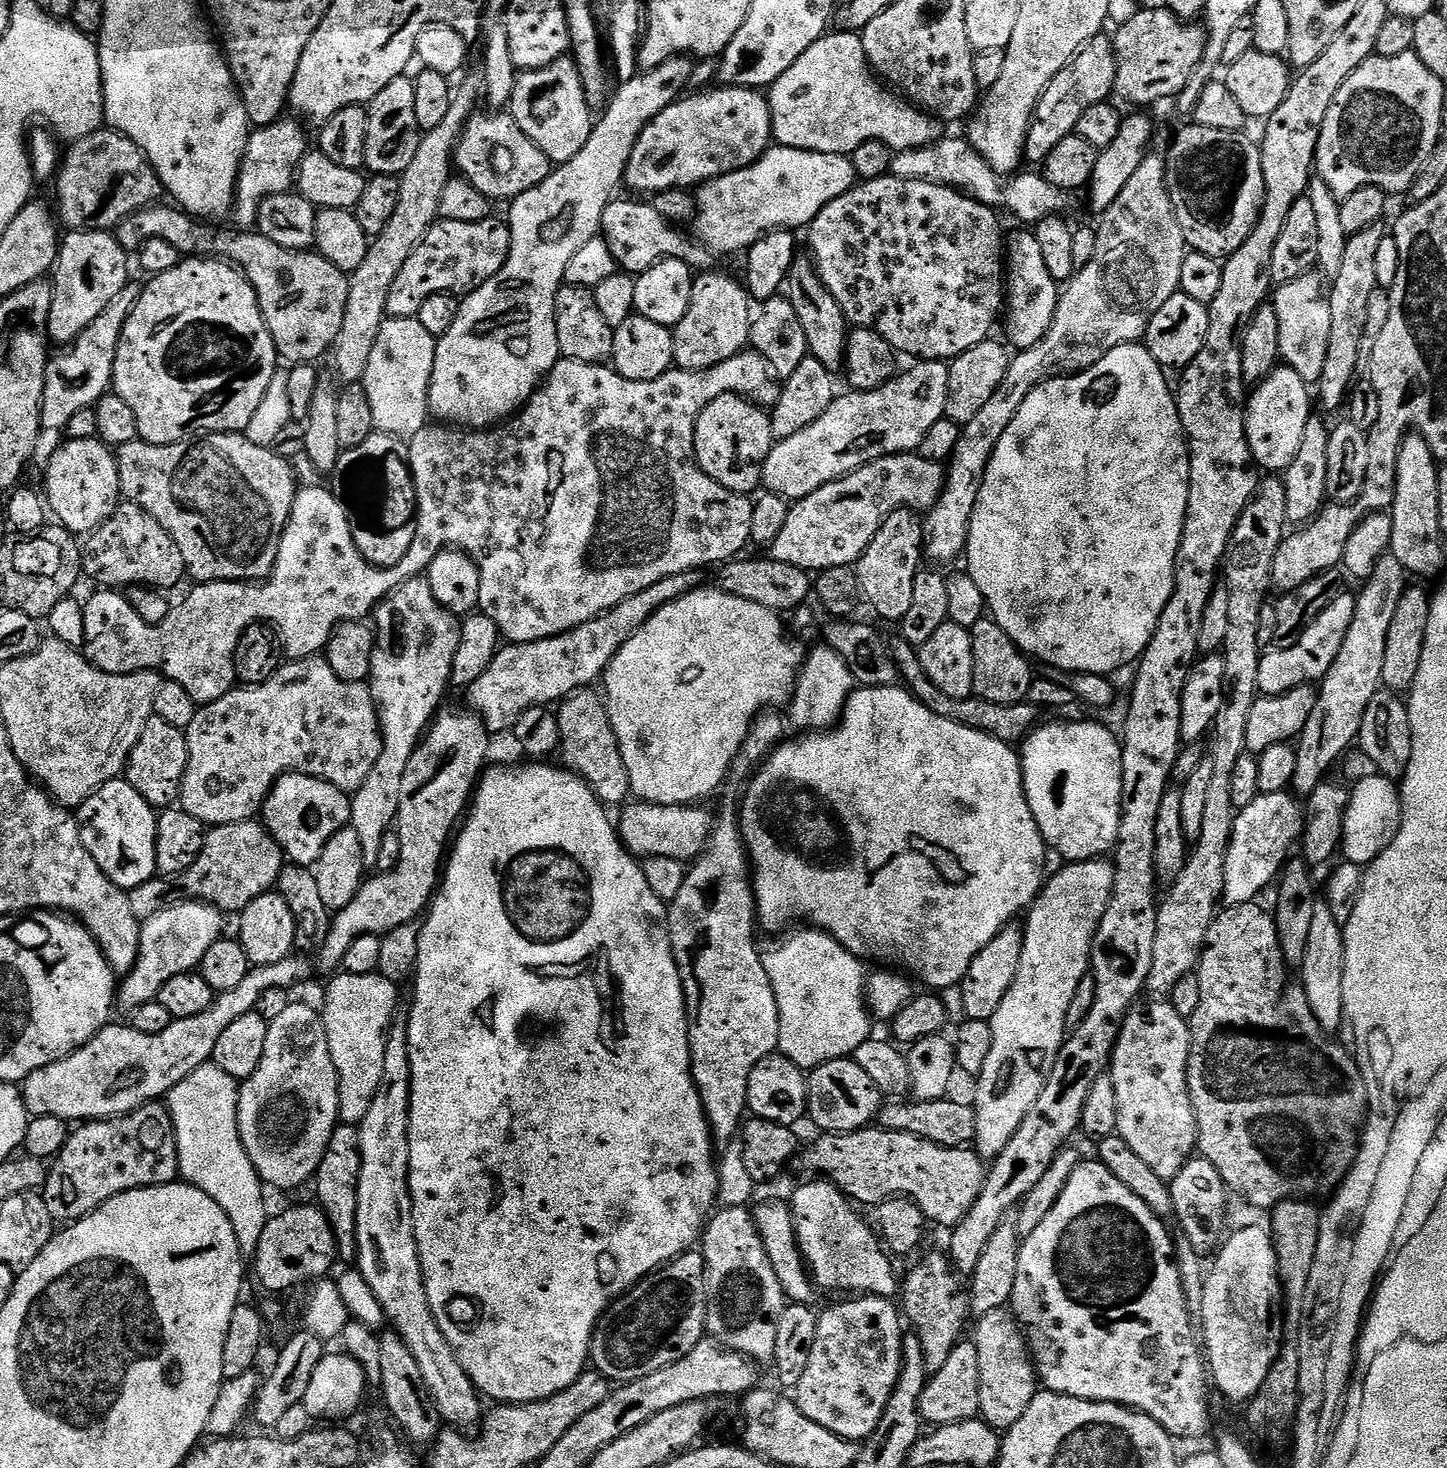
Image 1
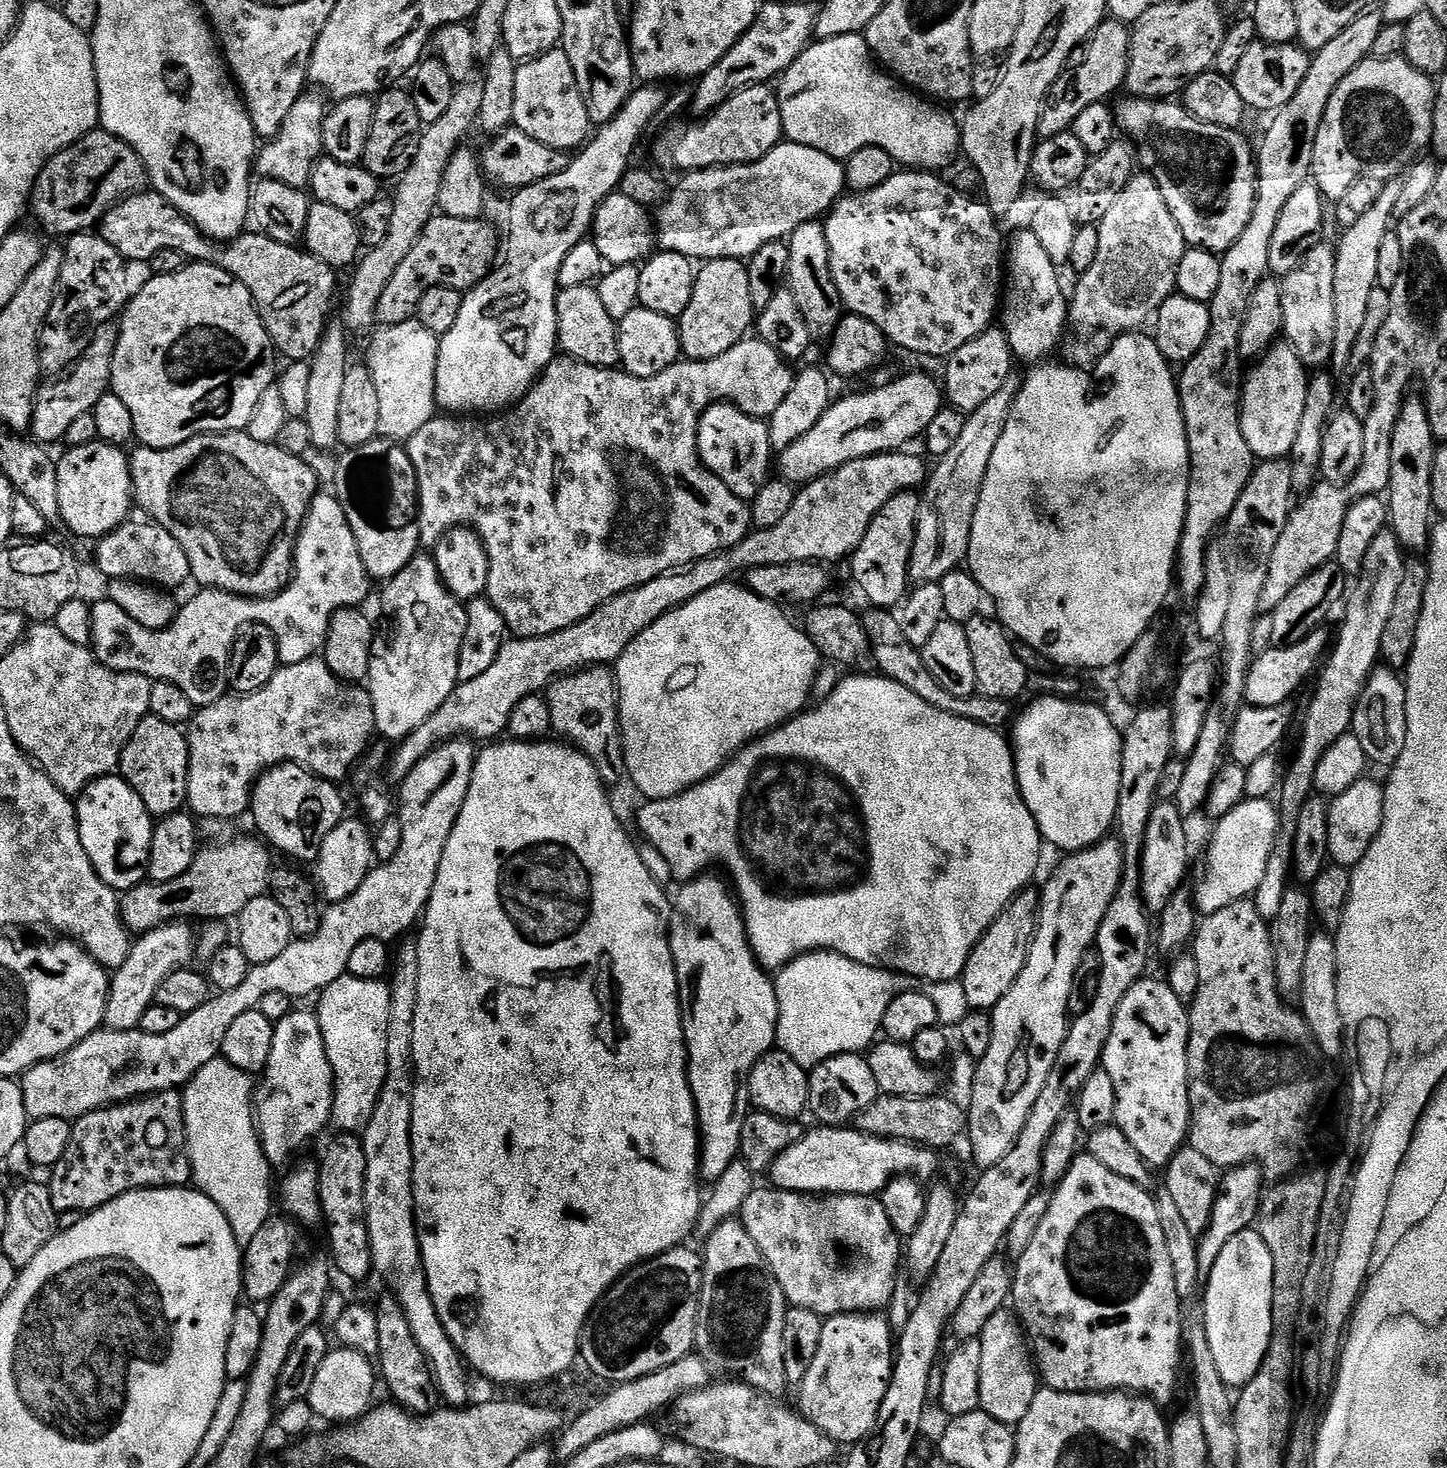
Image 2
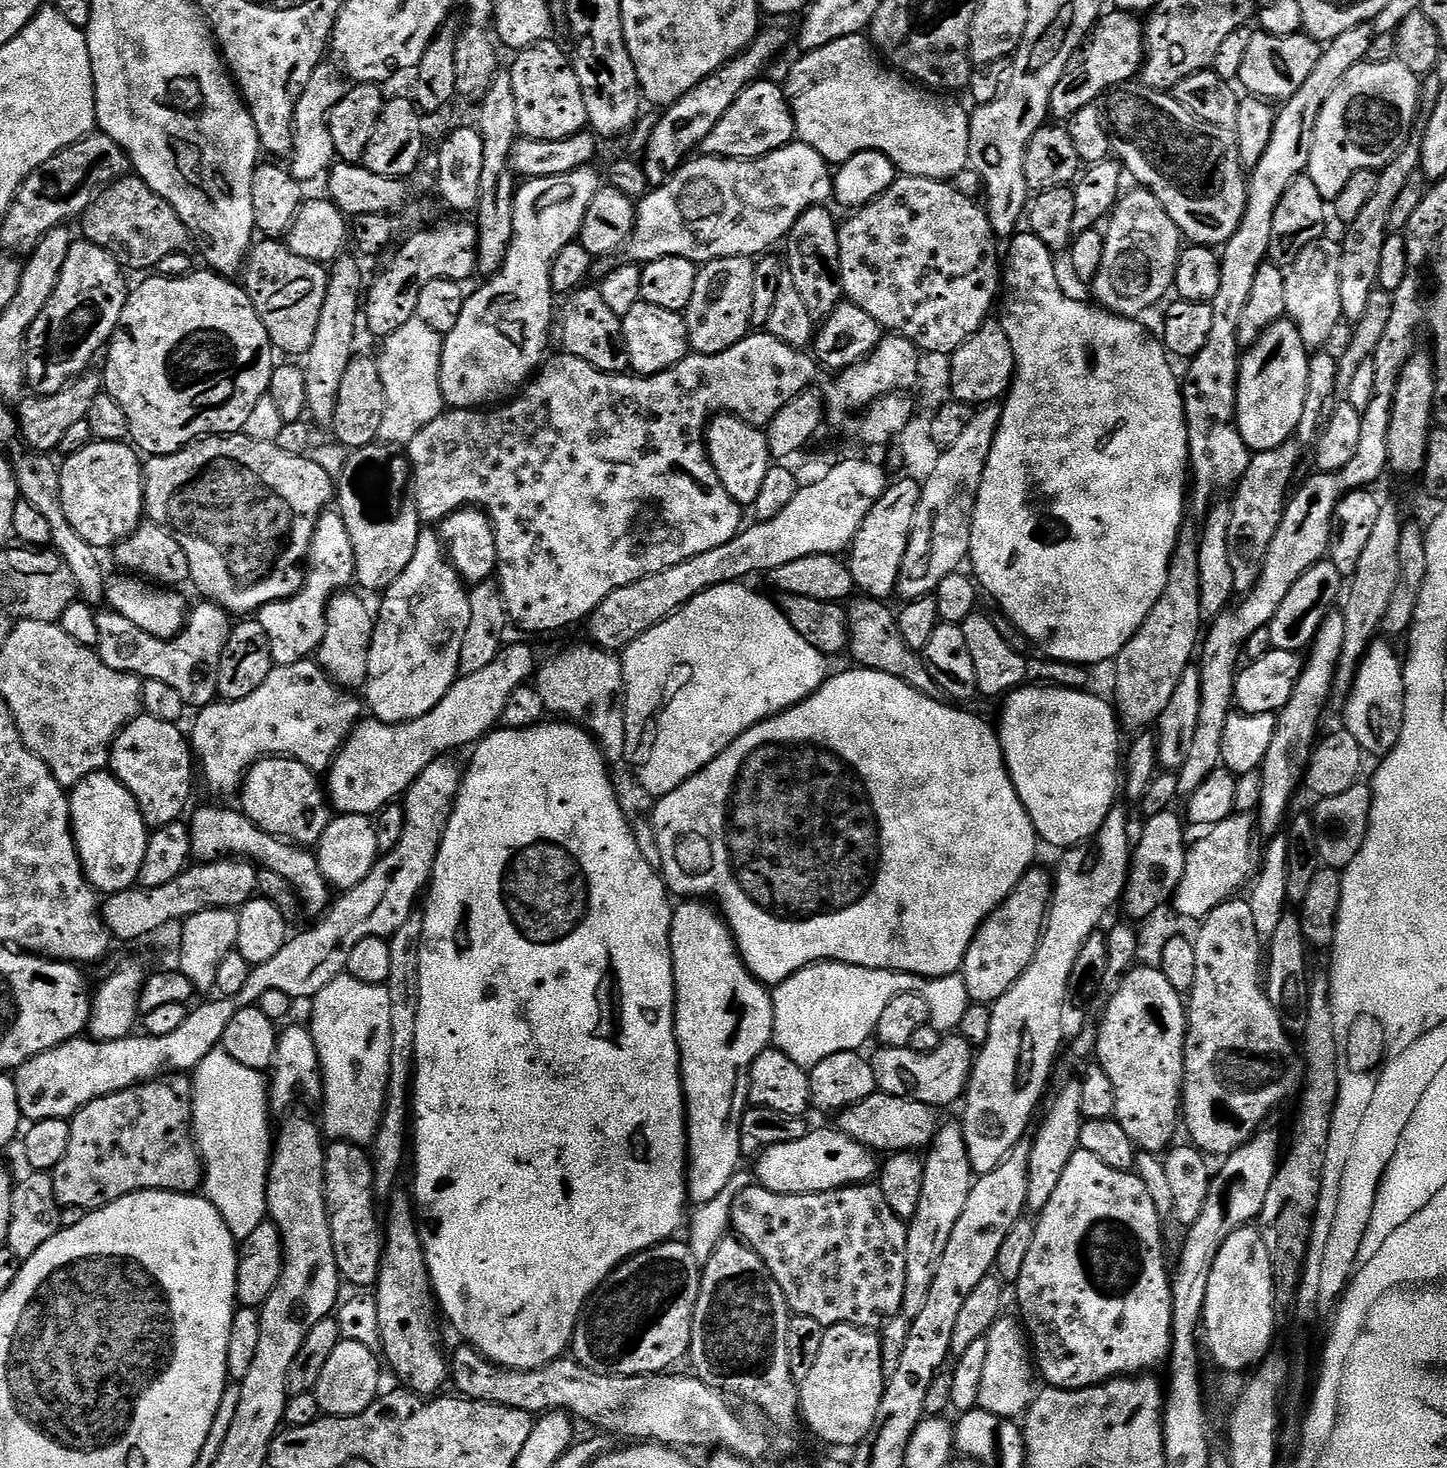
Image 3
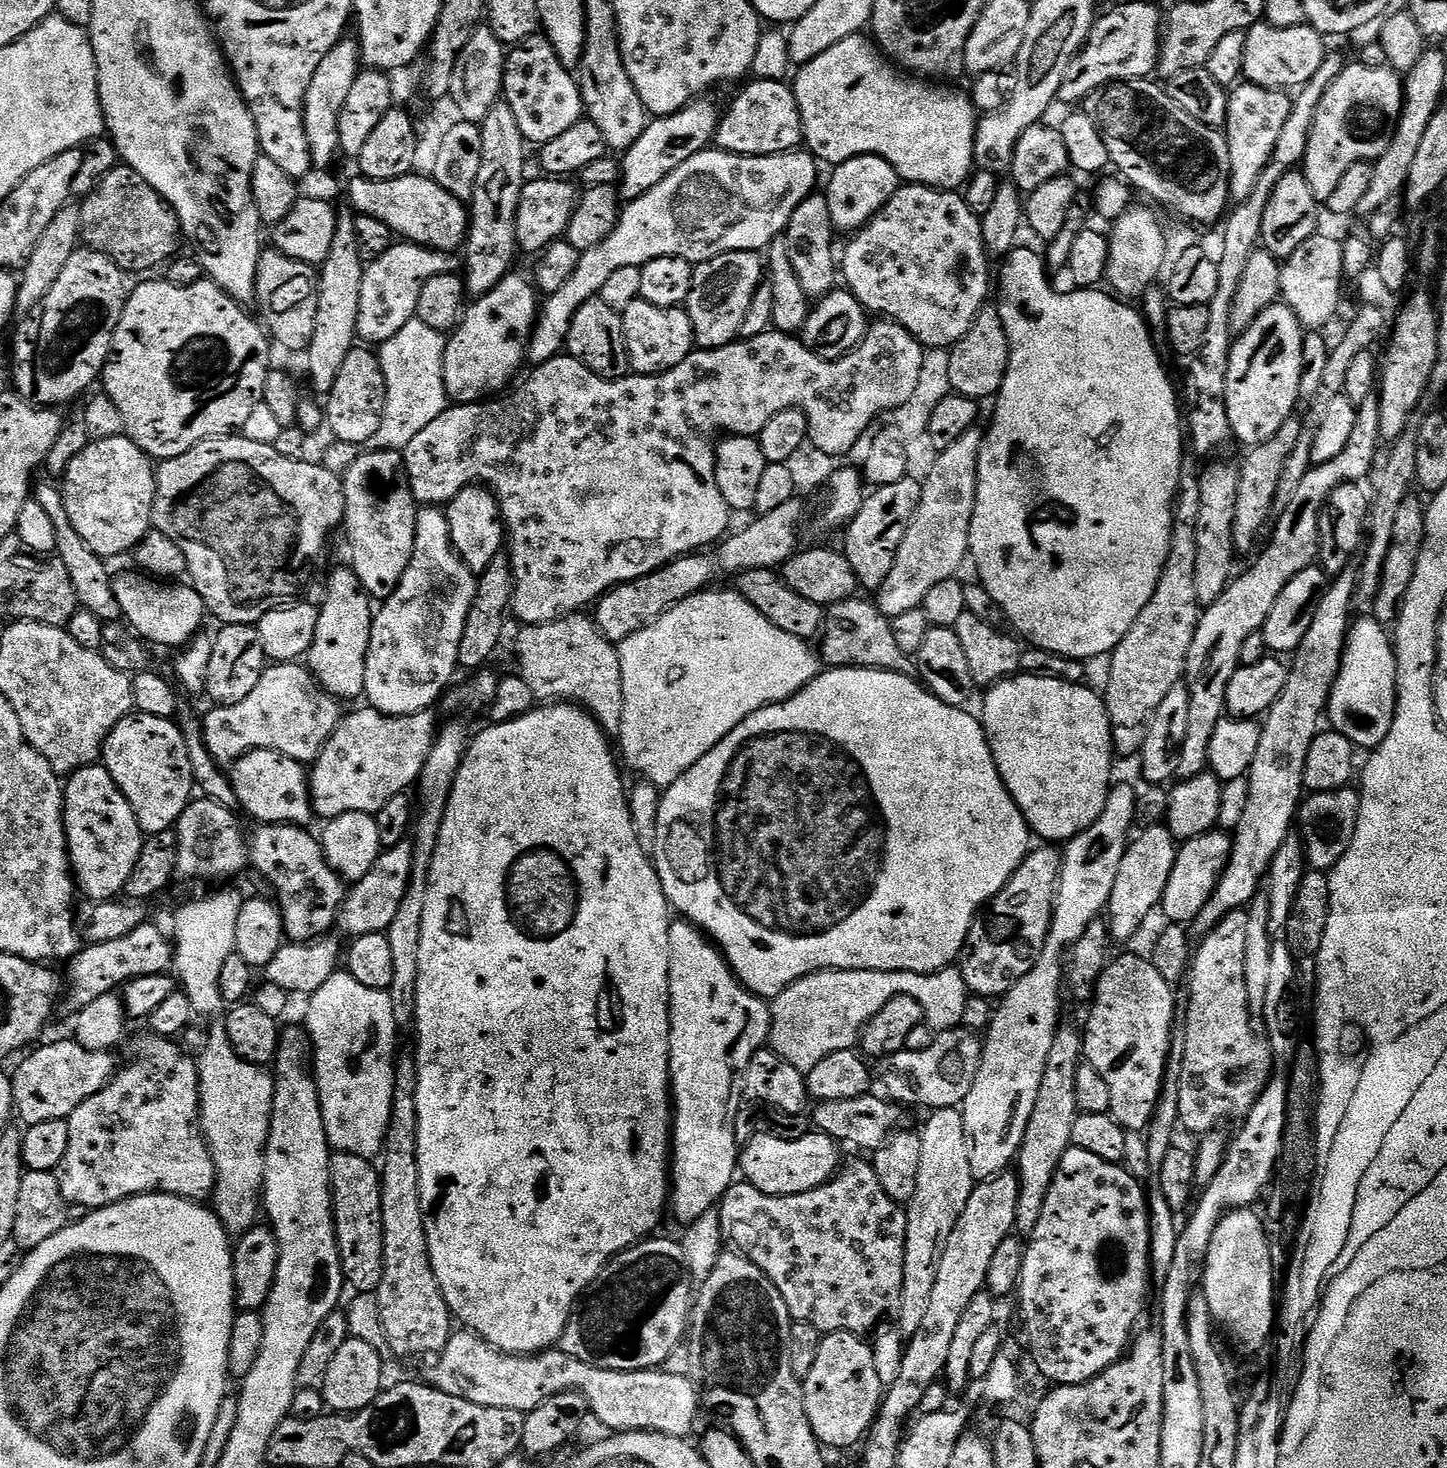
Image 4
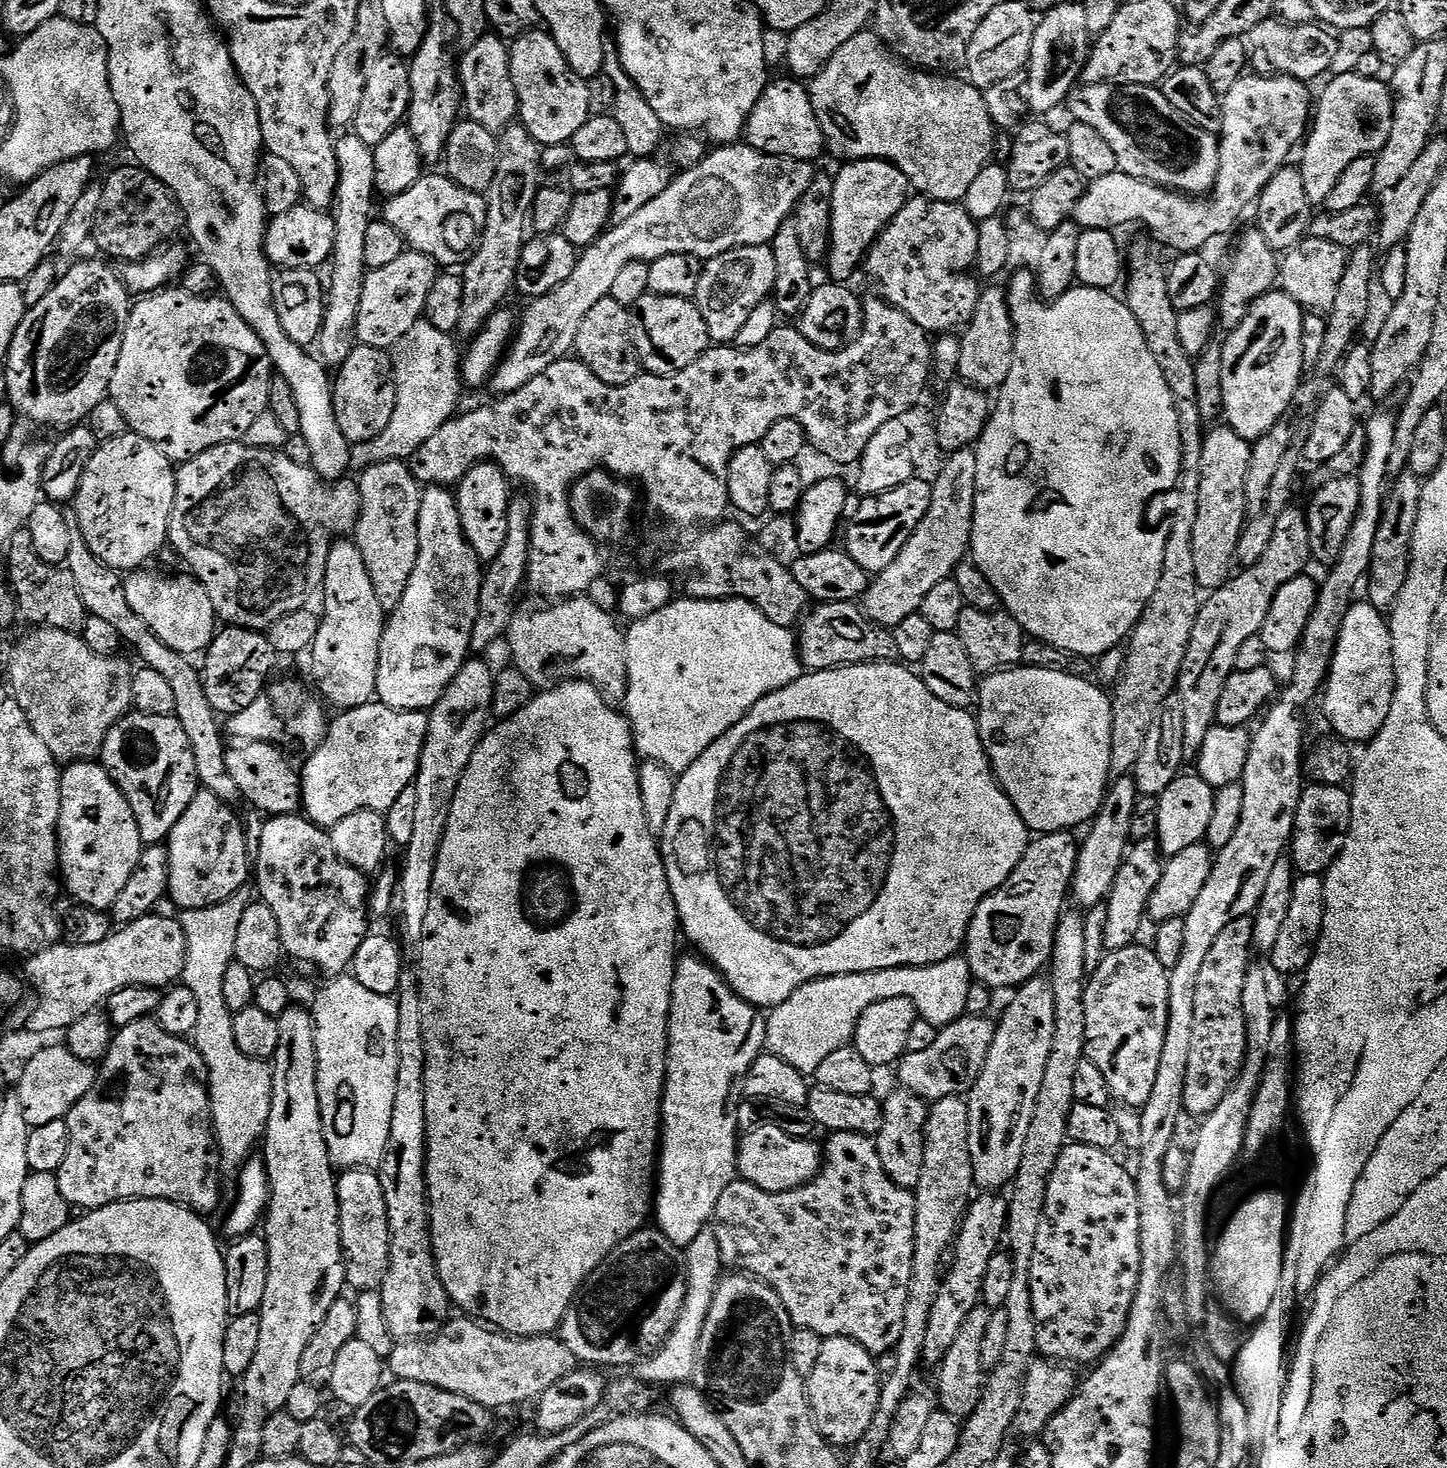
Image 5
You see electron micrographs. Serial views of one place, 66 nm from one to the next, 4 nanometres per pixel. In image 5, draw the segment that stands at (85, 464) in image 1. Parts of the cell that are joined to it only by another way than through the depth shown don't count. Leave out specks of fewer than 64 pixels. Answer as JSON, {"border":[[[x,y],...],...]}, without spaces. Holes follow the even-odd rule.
{"border":[[[125,431],[123,436],[114,438],[113,440],[103,441],[93,452],[88,460],[88,465],[84,468],[84,473],[80,478],[80,485],[76,490],[74,497],[74,505],[76,504],[76,524],[80,527],[80,536],[84,539],[83,547],[91,552],[93,556],[99,558],[107,568],[111,568],[117,574],[127,574],[143,569],[144,564],[160,547],[165,547],[168,539],[168,514],[172,507],[172,499],[176,493],[176,474],[174,471],[173,461],[168,460],[163,454],[162,450],[158,450],[156,446],[150,442],[146,442],[146,438],[136,435],[135,432]]]}

